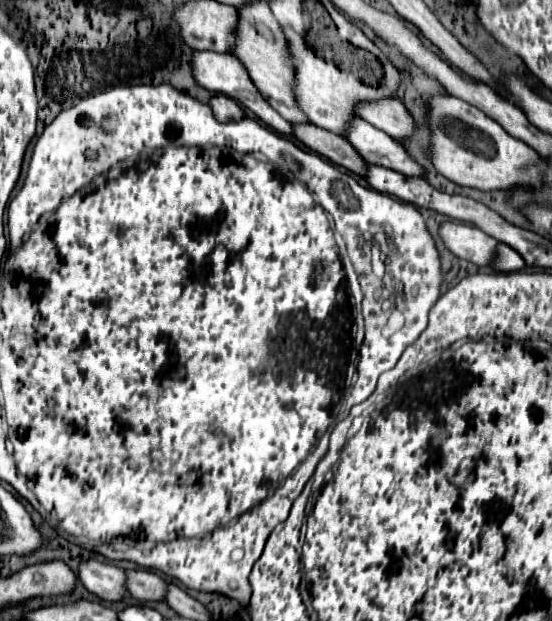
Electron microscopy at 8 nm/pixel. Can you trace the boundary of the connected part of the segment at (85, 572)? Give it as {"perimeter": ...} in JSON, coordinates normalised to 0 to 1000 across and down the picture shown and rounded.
{"perimeter":[[[154,900],[143,910],[143,936],[158,952],[194,968],[216,968],[226,961],[226,923],[212,910],[187,900]]]}

